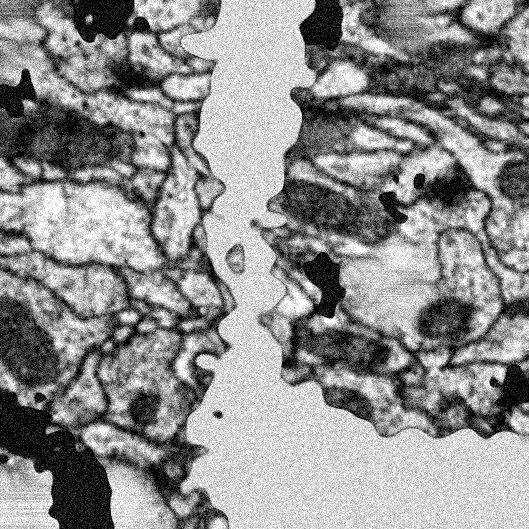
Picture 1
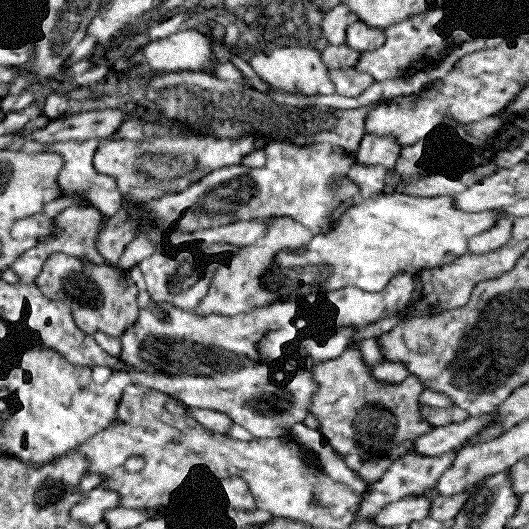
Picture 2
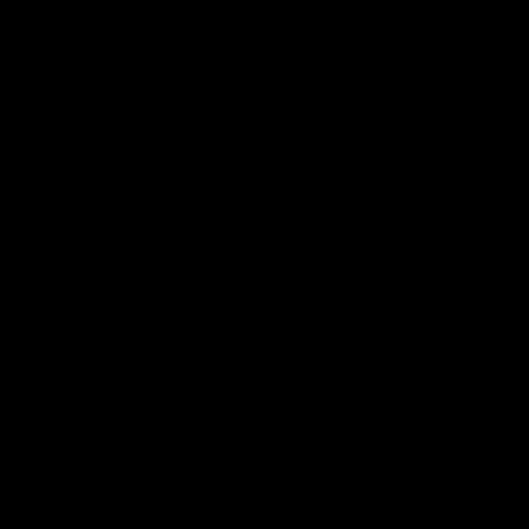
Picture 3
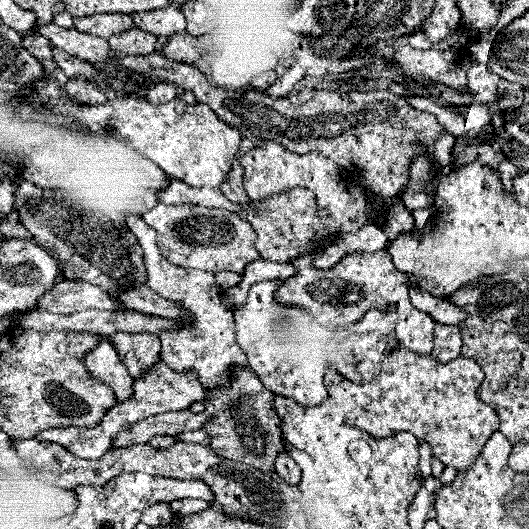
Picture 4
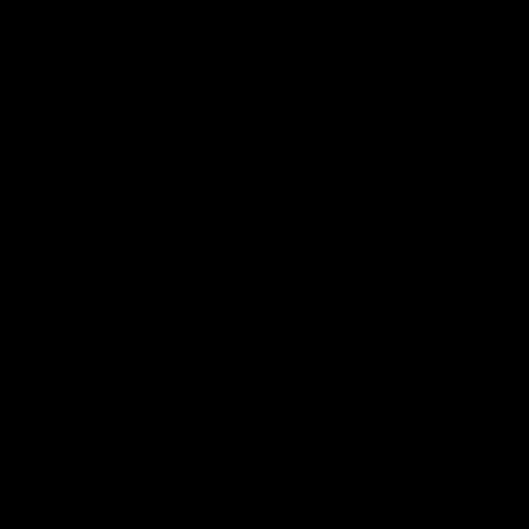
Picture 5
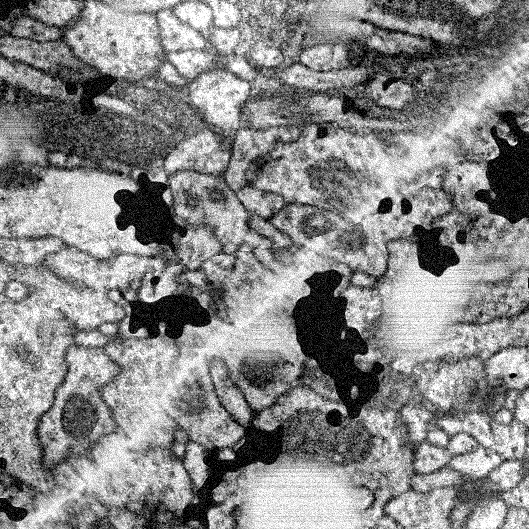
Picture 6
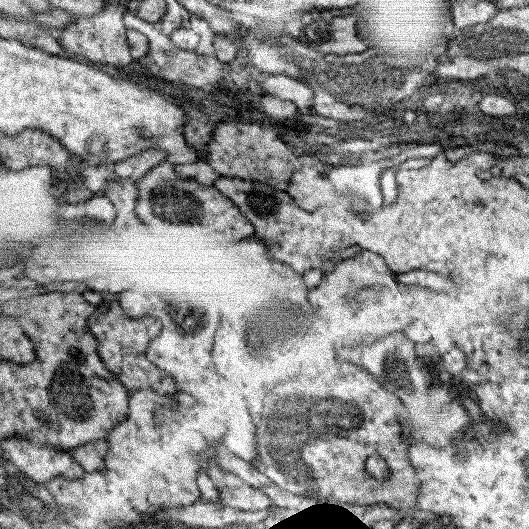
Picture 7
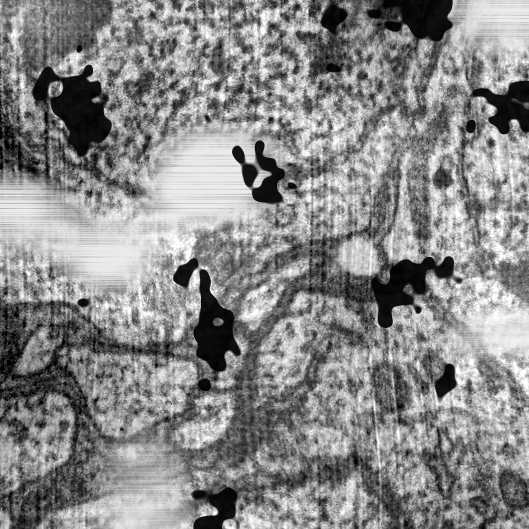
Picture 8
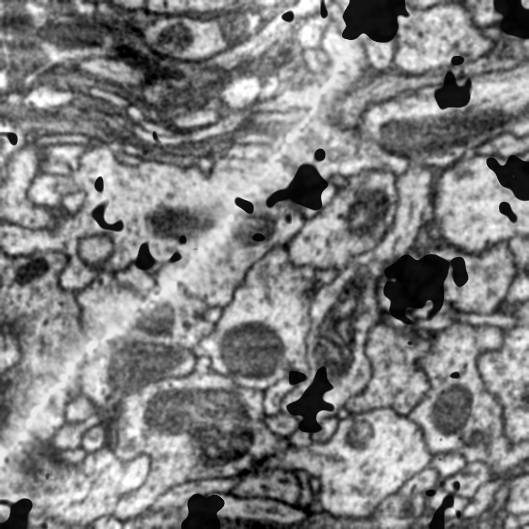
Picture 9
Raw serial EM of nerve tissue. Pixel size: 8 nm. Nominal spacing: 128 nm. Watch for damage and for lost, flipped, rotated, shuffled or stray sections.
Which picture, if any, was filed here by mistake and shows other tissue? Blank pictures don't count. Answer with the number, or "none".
8

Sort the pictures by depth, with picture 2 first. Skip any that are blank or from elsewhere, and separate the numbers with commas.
2, 1, 6, 9, 7, 4

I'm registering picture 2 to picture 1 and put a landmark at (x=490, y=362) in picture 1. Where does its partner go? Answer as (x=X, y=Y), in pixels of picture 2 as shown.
(x=57, y=342)

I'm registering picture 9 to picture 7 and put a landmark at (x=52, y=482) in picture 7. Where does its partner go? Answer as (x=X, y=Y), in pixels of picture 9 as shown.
(x=477, y=486)

